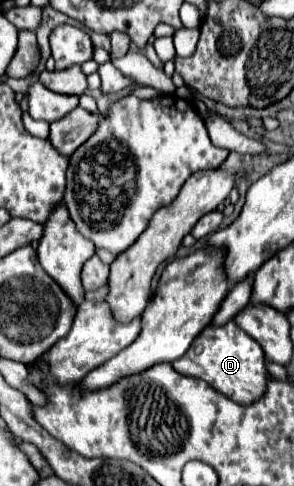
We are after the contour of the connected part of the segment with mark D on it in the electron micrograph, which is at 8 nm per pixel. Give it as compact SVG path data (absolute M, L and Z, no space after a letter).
M228 321L226 325L208 325L190 345L190 349L176 361L172 361L172 367L184 375L206 381L212 389L220 391L228 399L248 405L264 395L268 371L264 367L264 353L260 345L248 337L234 321Z

